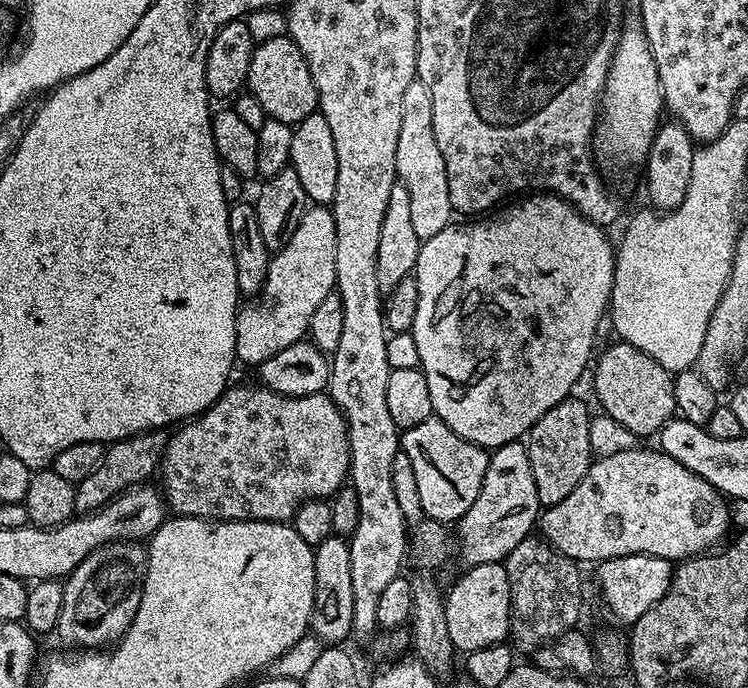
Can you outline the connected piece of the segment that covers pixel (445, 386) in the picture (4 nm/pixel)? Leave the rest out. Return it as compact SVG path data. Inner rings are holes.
M528 194L517 200L520 201L509 208L501 207L495 213L496 220L472 218L467 222L460 222L464 224L453 222L438 230L434 238L421 243L414 273L418 282L418 314L414 314L411 334L418 346L419 369L424 373L426 386L430 386L430 402L435 419L450 426L450 430L454 430L454 434L458 434L466 442L477 444L485 450L495 450L503 444L519 441L534 426L534 422L538 422L538 418L546 414L546 410L558 406L558 402L573 395L572 387L579 382L584 367L587 364L589 367L593 359L592 343L596 340L596 326L603 316L605 319L609 311L614 282L614 244L613 241L612 244L608 241L608 236L604 233L607 231L601 225L587 220L559 196Z

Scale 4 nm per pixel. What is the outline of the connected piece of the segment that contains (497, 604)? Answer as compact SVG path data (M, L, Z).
M503 563L498 564L474 564L471 565L452 584L452 589L447 589L444 598L446 610L446 627L450 629L450 642L453 649L467 654L474 650L482 650L482 646L498 644L509 639L509 624L511 622L511 598L510 583L507 578Z

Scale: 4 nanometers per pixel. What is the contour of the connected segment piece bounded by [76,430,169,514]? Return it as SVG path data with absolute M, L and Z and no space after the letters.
M164 430L143 432L125 440L118 440L115 444L105 447L102 462L82 483L76 485L76 510L77 513L87 514L102 508L111 500L116 499L121 492L128 488L143 485L157 475L164 448L168 444L169 433Z

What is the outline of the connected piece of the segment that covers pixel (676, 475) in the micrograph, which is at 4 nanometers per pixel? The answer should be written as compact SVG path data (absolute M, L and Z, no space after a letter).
M642 446L593 459L582 482L578 482L562 502L549 504L541 511L539 535L557 552L575 562L599 562L630 554L646 554L679 562L715 549L730 529L729 501L717 488L710 486L710 482L686 470L682 462L674 462L674 458L652 448Z

